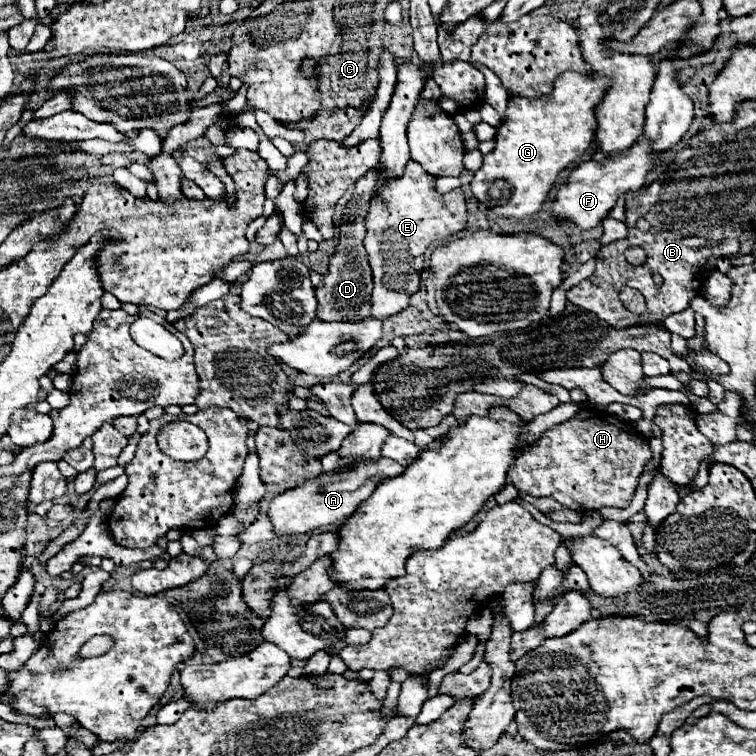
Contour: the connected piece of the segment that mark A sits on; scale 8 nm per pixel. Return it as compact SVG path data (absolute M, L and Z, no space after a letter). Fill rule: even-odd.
M379 457L379 459L355 459L345 469L323 473L319 479L309 479L307 483L287 489L285 493L277 495L271 501L269 517L273 523L273 529L277 535L291 535L291 533L309 533L313 529L343 523L351 513L357 509L359 503L363 503L373 489L387 477L397 477L403 473L405 467L395 463L393 459ZM333 475L333 479L329 477Z

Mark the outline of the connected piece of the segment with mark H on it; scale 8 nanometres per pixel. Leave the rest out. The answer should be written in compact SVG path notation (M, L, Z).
M585 409L579 411L575 417L571 417L569 421L563 421L547 429L533 447L523 451L515 459L507 477L511 479L511 483L519 493L527 493L533 497L551 497L561 505L565 505L567 509L579 513L591 513L603 507L627 507L635 493L637 479L649 457L651 449L647 445L647 439L643 439L631 423L621 421L603 409Z

